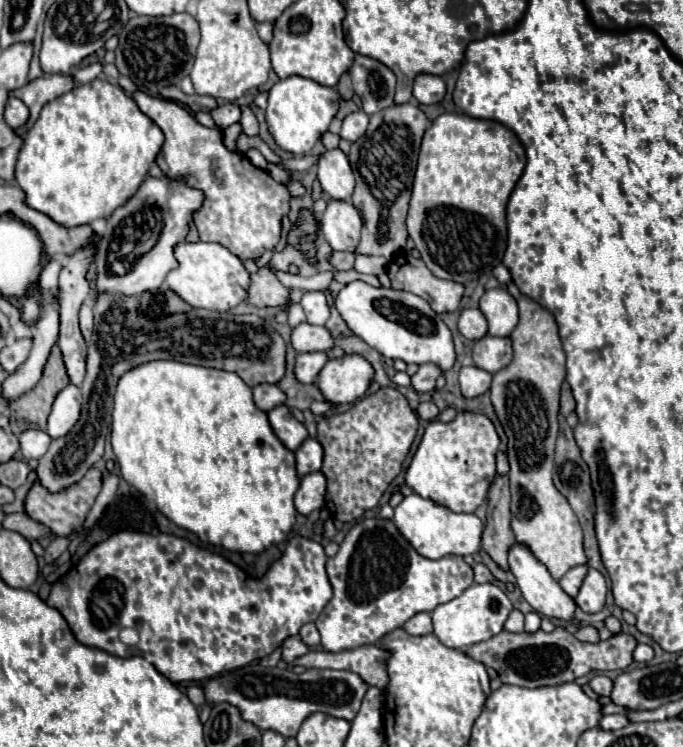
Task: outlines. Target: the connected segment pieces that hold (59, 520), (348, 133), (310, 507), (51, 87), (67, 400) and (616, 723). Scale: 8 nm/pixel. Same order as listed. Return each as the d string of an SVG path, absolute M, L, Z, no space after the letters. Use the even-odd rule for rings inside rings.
M91 468L87 472L87 476L83 476L83 480L79 484L75 484L75 486L71 486L65 492L59 492L59 494L51 494L43 486L39 486L39 482L35 482L33 488L27 494L27 500L25 500L25 512L33 520L37 520L39 524L47 526L57 536L77 534L77 532L83 530L85 516L91 510L91 506L93 506L99 492L101 492L101 472L97 468Z
M357 110L343 120L343 128L339 136L347 142L355 142L363 136L363 132L367 130L367 124L369 124L369 116L363 110Z
M313 472L301 478L301 486L295 494L295 508L299 514L309 516L325 504L325 476Z
M55 74L55 76L49 76L49 78L37 78L37 80L25 84L23 88L19 88L19 92L13 92L13 94L19 96L19 98L27 104L27 108L31 110L29 122L27 122L23 128L19 128L17 132L23 134L25 130L29 130L31 124L37 120L39 110L43 108L43 104L55 100L55 98L61 96L63 92L69 92L73 86L75 86L75 82L71 80L71 76Z
M67 384L55 398L53 410L47 420L47 434L51 438L65 436L81 414L81 390L75 384Z
M621 714L603 716L603 720L599 722L599 726L601 726L603 730L619 730L619 728L623 728L623 726L627 726L627 724L629 724L629 720L627 720L625 716L621 716Z

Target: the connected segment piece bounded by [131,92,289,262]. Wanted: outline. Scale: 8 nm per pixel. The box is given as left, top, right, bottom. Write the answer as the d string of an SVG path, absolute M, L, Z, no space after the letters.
M143 92L131 94L131 98L137 102L143 114L147 114L165 134L163 150L157 156L157 164L163 170L163 174L171 174L179 182L183 182L189 188L203 190L205 200L199 210L193 212L193 222L197 226L201 240L215 240L221 246L225 246L231 254L245 260L257 260L265 250L273 250L281 236L281 218L289 212L289 192L283 184L275 182L265 170L255 168L245 154L231 152L223 144L223 136L219 130L211 130L201 126L181 104L165 98L153 98Z

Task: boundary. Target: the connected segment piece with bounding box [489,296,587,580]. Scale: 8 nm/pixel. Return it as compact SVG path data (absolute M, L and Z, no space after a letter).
M521 296L519 304L519 324L511 334L515 356L509 366L493 374L491 382L491 404L495 414L507 434L507 458L509 458L509 488L511 488L511 528L515 538L521 544L527 544L531 552L535 552L537 560L541 560L551 576L559 580L567 570L579 564L587 564L583 552L583 532L577 516L573 514L567 498L553 484L553 458L555 458L555 442L559 436L559 390L565 380L565 352L561 346L561 338L557 332L555 318L549 310L539 306L535 300Z

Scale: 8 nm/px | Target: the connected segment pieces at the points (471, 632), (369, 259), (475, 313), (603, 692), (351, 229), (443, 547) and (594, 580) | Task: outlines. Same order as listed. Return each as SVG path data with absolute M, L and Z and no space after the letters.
M473 584L469 586L461 596L439 604L433 612L433 634L449 648L467 648L471 644L489 640L491 636L499 634L503 630L503 624L509 616L509 612L513 610L511 600L507 598L507 594L497 588L495 584Z
M355 256L355 270L365 274L381 274L387 270L387 260L383 256Z
M467 308L459 316L459 332L469 340L479 340L487 334L487 320L477 308Z
M597 674L597 676L589 682L589 686L591 686L599 696L609 696L611 690L613 690L613 680L607 678L607 676L603 676L603 674Z
M329 200L321 216L321 230L335 252L355 252L361 236L361 216L351 202Z
M411 494L411 496L403 498L403 502L395 508L393 524L409 540L409 544L425 558L435 560L435 558L441 558L447 554L467 556L467 554L479 552L479 546L481 546L483 522L475 514L451 512L449 508L437 506L431 500L421 498L419 494Z
M589 568L589 572L583 580L583 586L581 586L579 594L575 596L575 604L583 612L599 612L605 604L605 596L607 596L605 576L599 570Z

